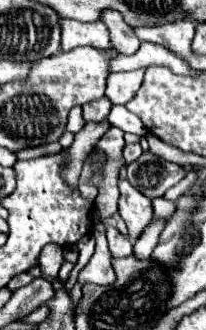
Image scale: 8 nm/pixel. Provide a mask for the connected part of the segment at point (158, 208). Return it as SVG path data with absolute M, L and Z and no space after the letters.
M158 197L158 199L152 199L152 207L154 207L154 215L156 217L168 219L170 213L176 211L176 201L170 201L166 197Z

